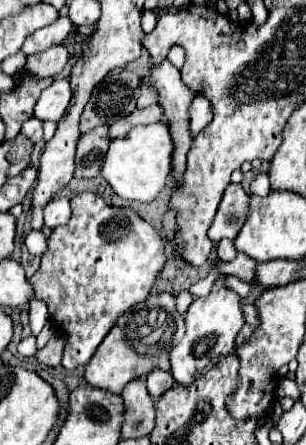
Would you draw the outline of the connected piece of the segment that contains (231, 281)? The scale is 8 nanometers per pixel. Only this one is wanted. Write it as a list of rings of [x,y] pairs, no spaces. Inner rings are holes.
[[[229,276],[229,278],[227,278],[227,286],[231,286],[241,298],[247,298],[247,296],[251,294],[251,290],[253,290],[249,284],[245,284],[243,280],[239,280],[239,278],[235,278],[235,276]]]

